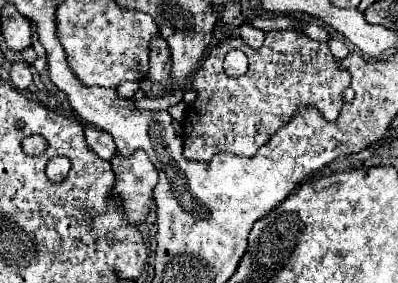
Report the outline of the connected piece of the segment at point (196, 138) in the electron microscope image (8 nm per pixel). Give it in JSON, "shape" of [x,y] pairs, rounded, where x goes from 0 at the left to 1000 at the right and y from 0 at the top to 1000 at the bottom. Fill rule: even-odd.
{"shape":[[[759,106],[668,113],[663,163],[648,177],[628,170],[608,134],[573,134],[528,177],[487,269],[482,311],[497,346],[467,382],[457,424],[462,551],[513,572],[548,537],[638,551],[759,375],[784,375],[824,431],[844,431],[864,375],[859,332],[874,304],[874,247],[854,240],[824,155],[784,141]],[[583,170],[603,170],[623,198],[623,254],[603,276],[578,276],[558,247],[558,212]]]}

